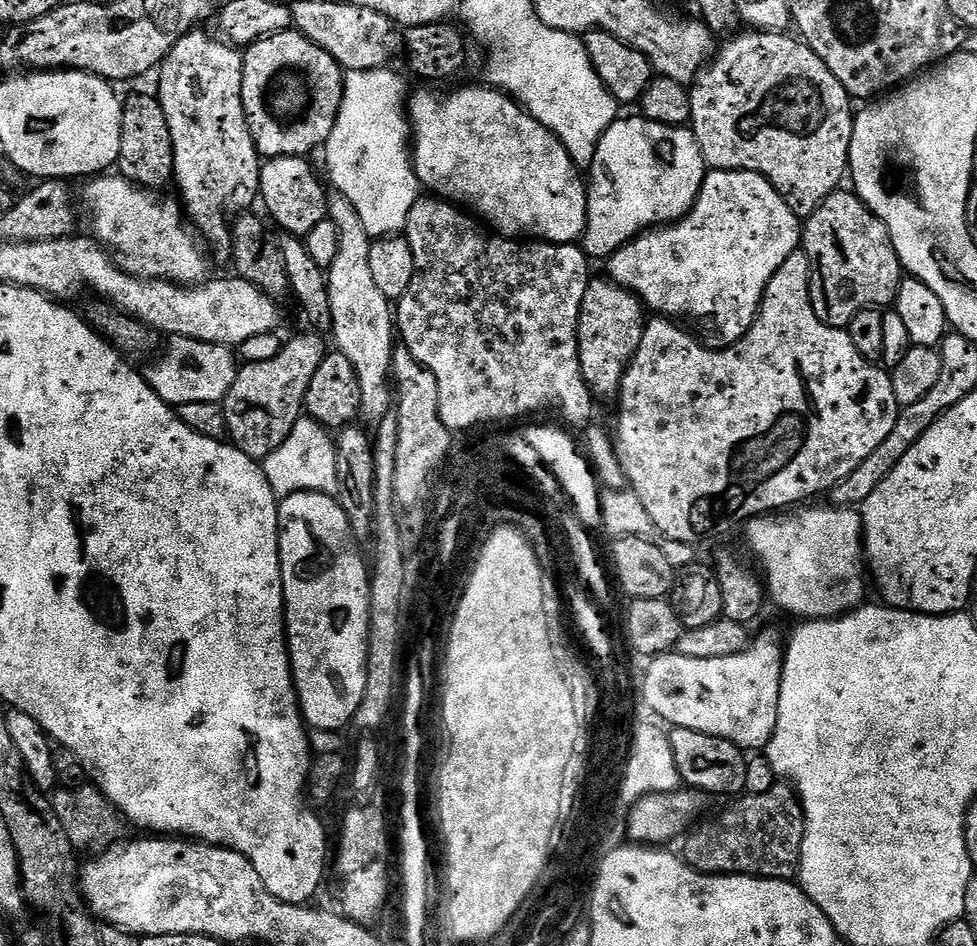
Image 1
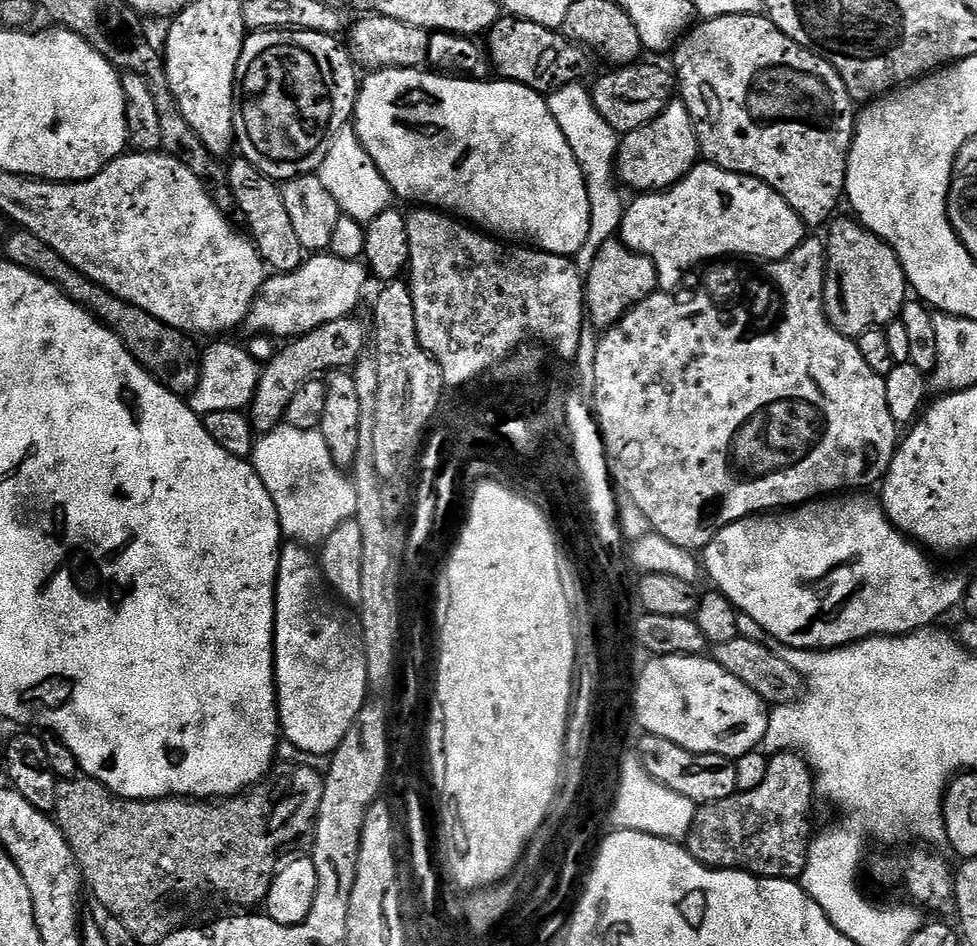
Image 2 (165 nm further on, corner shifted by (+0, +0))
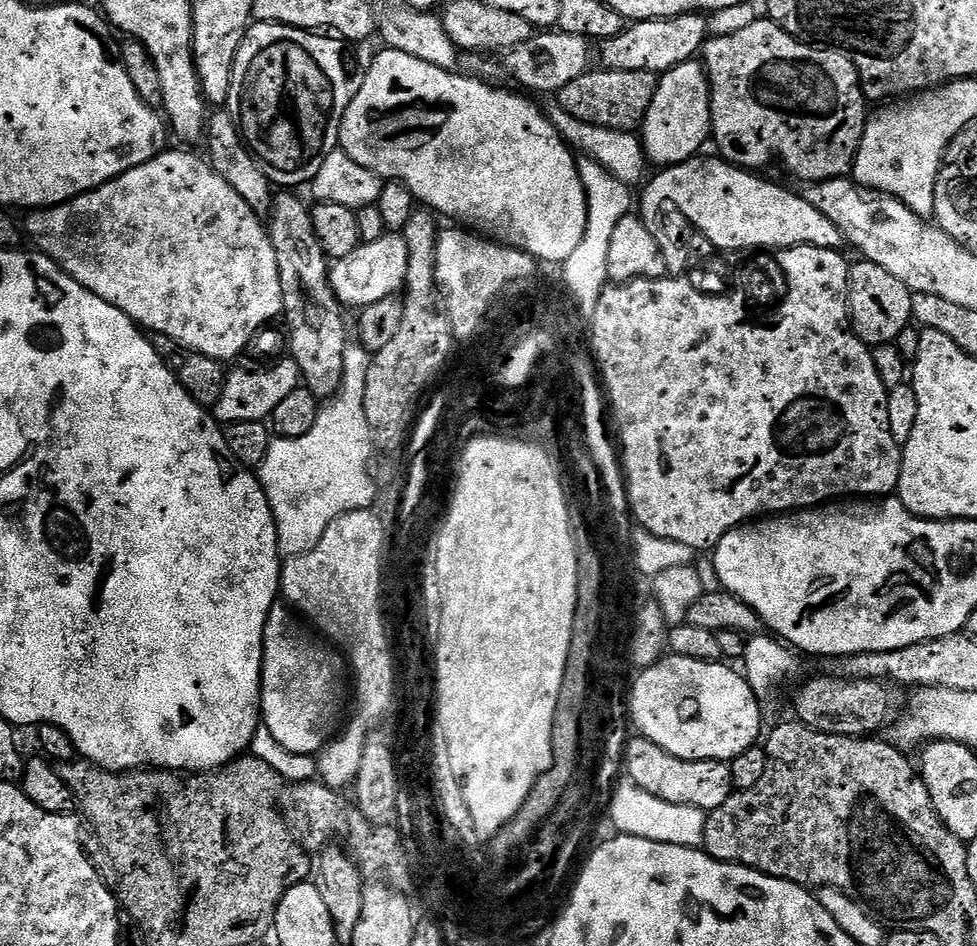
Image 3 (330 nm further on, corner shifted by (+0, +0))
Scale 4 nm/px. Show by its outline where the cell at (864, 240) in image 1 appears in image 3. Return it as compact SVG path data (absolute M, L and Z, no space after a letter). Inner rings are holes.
M860 258L848 269L848 315L850 327L863 344L891 344L899 338L902 330L913 323L912 298L913 292L890 270L882 270L874 262Z

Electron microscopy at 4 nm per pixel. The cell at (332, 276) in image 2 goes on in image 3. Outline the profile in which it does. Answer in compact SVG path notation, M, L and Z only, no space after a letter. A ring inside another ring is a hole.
M386 234L378 238L378 242L360 243L354 254L346 254L346 258L331 265L332 289L341 305L349 309L352 307L353 310L365 308L374 302L382 302L382 298L395 296L403 289L406 266L409 262L410 254L403 235Z

